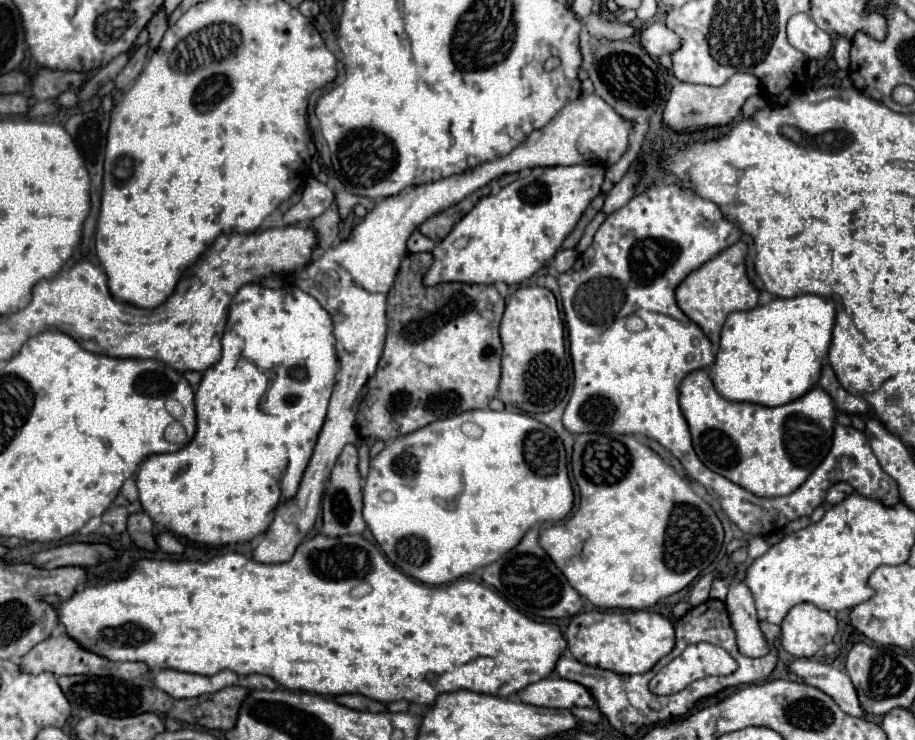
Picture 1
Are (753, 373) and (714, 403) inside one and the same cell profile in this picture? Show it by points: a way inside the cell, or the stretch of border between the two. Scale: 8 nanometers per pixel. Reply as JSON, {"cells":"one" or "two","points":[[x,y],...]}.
{"cells":"two","points":[[709,370],[711,380],[717,392],[733,402],[752,402],[762,404],[763,406],[775,407],[796,400],[804,394]]}

